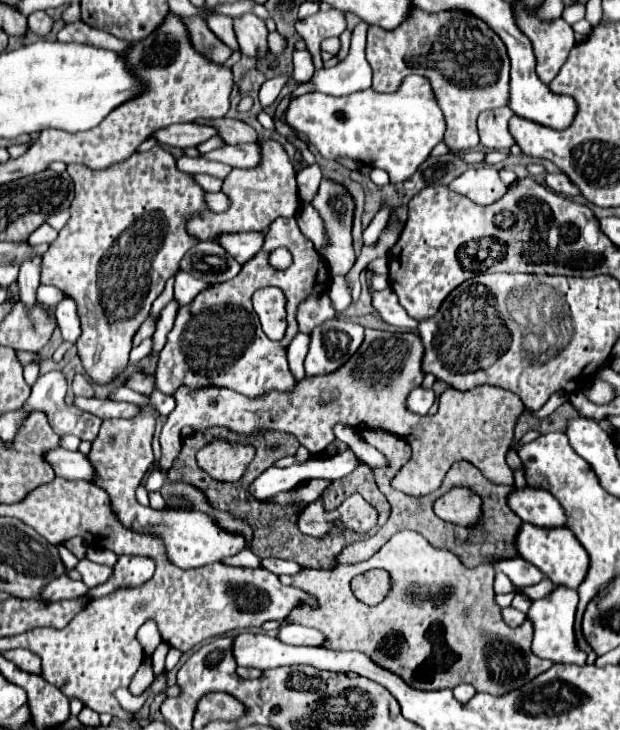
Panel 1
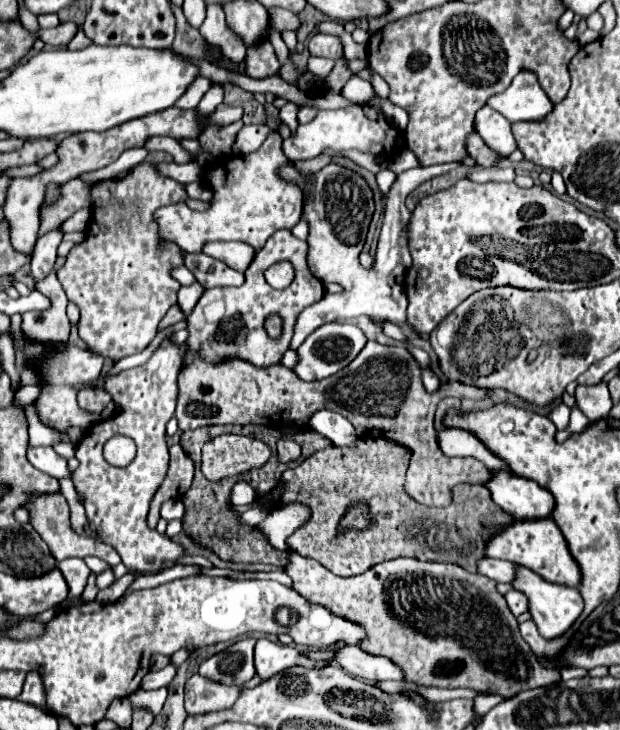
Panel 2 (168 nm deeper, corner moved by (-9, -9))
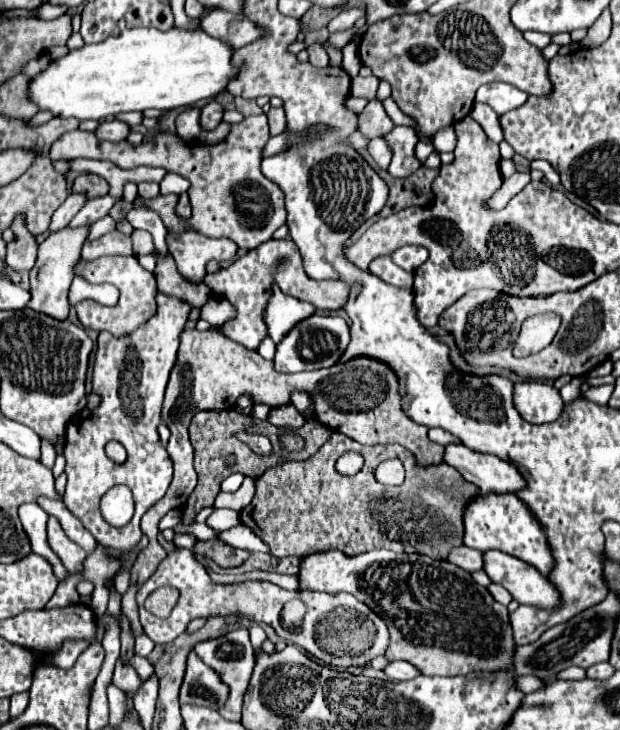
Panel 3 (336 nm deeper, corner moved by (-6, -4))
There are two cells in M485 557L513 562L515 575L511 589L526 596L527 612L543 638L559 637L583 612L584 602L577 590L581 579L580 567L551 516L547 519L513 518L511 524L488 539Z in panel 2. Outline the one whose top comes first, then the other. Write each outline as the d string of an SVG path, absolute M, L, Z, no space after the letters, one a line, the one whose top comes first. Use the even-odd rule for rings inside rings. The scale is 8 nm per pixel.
M548 516L547 519L513 518L511 524L488 539L485 557L525 566L539 574L547 582L561 584L564 587L578 587L580 584L580 567L568 550L568 544L551 516Z
M515 565L511 589L526 596L527 612L530 613L531 620L536 624L539 634L543 638L555 639L559 637L575 623L575 620L583 612L584 602L577 587L564 587L561 584L547 582L539 574L525 566Z

